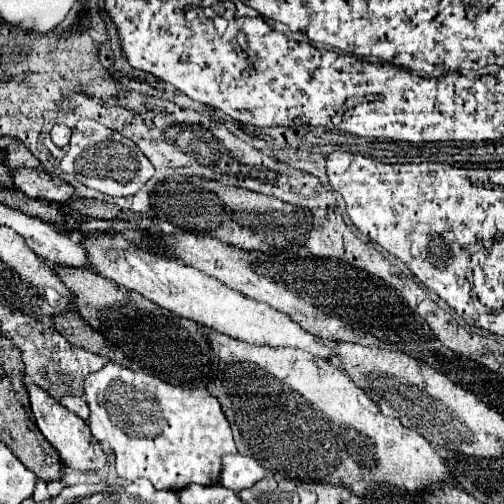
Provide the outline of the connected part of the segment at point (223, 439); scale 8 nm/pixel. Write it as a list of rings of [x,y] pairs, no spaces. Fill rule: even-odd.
[[[117,363],[91,373],[85,379],[83,399],[91,407],[89,427],[97,441],[107,443],[115,455],[115,469],[121,479],[149,479],[157,489],[179,491],[189,483],[215,485],[221,475],[221,459],[227,453],[237,453],[229,421],[225,419],[219,401],[207,389],[189,389],[161,381],[141,369],[133,371]]]

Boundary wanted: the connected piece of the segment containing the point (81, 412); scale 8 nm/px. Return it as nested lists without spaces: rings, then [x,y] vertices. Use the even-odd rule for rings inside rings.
[[[63,397],[59,403],[63,403],[69,411],[77,413],[79,417],[89,417],[89,407],[85,405],[85,401],[81,397]]]

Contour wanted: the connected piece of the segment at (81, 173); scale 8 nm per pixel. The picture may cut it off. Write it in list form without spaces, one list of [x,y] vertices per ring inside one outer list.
[[[81,119],[73,129],[73,135],[69,127],[55,125],[51,129],[51,139],[57,147],[65,147],[69,143],[65,157],[61,159],[61,169],[65,173],[75,175],[75,179],[85,187],[91,187],[111,197],[125,197],[137,193],[155,173],[151,163],[131,139],[91,119]]]

